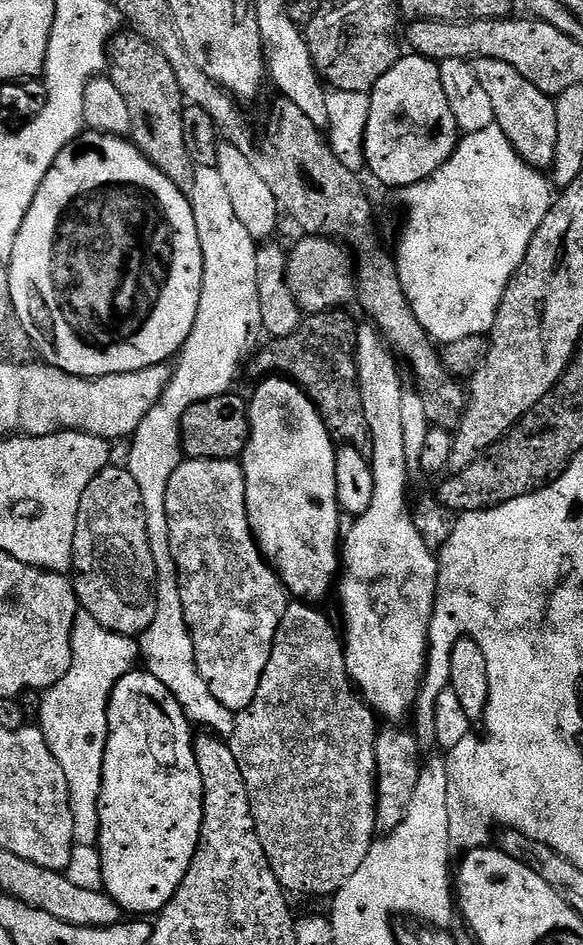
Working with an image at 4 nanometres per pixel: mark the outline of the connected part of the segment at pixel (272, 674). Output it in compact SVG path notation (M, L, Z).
M292 602L282 614L282 622L274 634L274 646L270 650L270 662L266 662L262 682L258 682L258 694L254 694L254 702L250 702L250 706L246 706L246 710L235 713L236 725L234 726L234 734L230 737L230 747L238 762L238 770L242 770L242 782L246 782L246 794L250 798L250 810L256 823L256 833L262 842L262 850L266 850L266 858L270 862L272 872L278 878L285 893L301 892L304 896L325 896L328 898L355 874L358 866L362 866L366 854L370 854L372 841L378 836L376 827L376 759L374 758L378 720L372 709L354 691L354 685L344 661L341 633L339 631L336 633L335 626L316 608L319 607Z

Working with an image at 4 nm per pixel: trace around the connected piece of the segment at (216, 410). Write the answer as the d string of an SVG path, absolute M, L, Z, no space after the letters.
M235 391L223 392L202 402L194 402L180 423L180 446L189 460L236 460L243 457L244 447L252 437L252 422L248 419L249 401L235 396Z

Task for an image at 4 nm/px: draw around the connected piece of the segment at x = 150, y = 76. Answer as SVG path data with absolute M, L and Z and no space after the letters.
M121 30L108 44L106 72L114 86L118 86L122 98L126 98L132 119L132 143L151 164L166 174L166 178L170 178L170 182L174 182L174 186L178 186L180 192L195 193L198 188L198 169L190 158L190 150L186 150L182 126L186 101L178 86L178 78L174 78L174 66L166 62L162 50L155 48L136 31Z

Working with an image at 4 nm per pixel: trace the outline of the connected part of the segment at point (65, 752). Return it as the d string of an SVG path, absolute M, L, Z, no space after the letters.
M77 611L72 631L72 661L66 678L62 678L54 687L43 693L42 714L38 727L44 733L46 742L66 774L66 786L70 790L70 810L76 823L76 844L79 847L93 847L100 839L100 791L102 790L102 766L108 741L108 703L114 686L126 673L133 671L141 659L140 645L131 636L106 630L89 612Z

